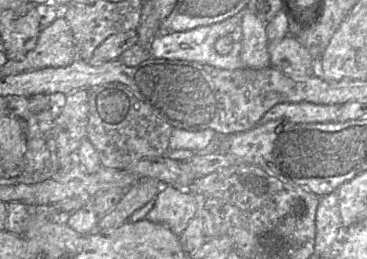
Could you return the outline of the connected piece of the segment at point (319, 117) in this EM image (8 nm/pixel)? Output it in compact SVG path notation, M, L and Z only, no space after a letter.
M310 102L279 103L272 107L255 126L261 126L278 119L288 119L294 123L335 122L340 106Z

